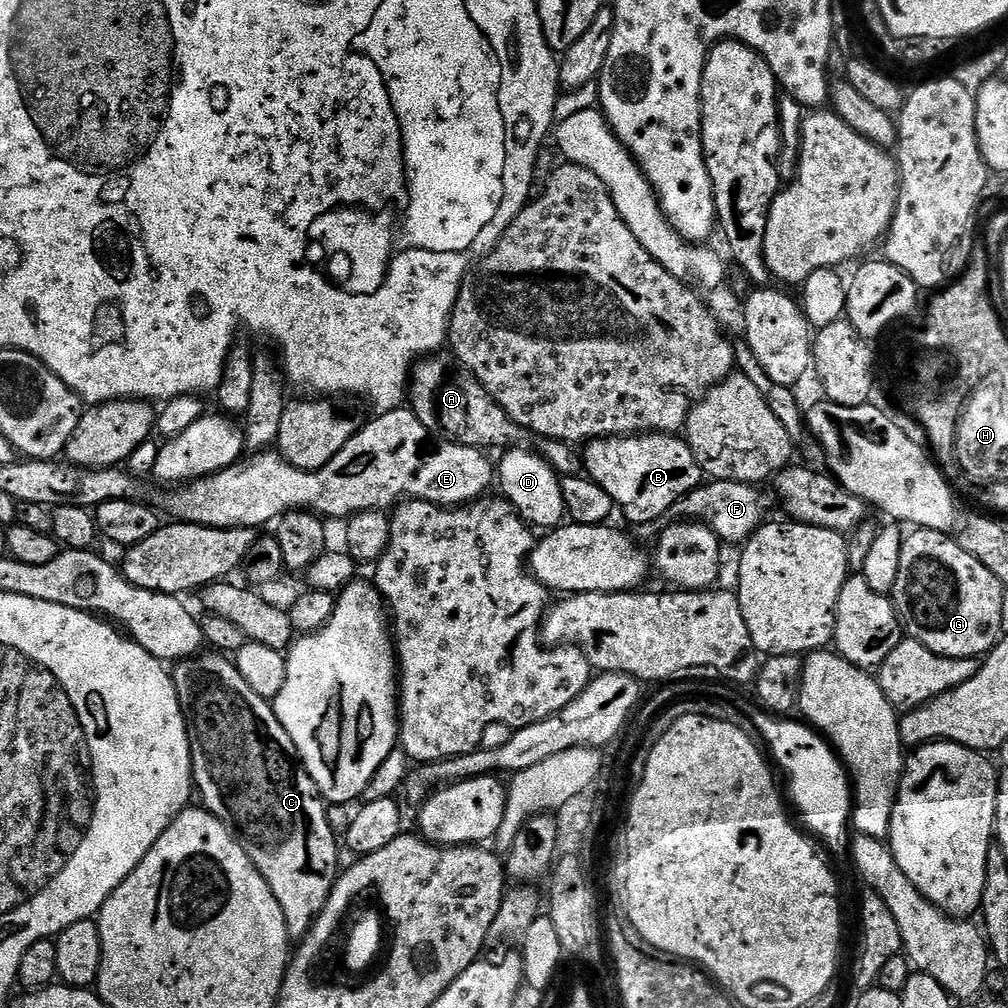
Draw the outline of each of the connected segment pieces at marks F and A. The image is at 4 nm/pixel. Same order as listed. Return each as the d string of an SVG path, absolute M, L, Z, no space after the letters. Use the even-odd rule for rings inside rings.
M712 480L701 483L700 487L687 492L673 506L671 515L680 522L705 524L721 542L728 540L739 545L746 542L765 523L768 508L764 505L764 496L755 484L743 484L737 480Z
M433 354L425 356L412 365L407 399L410 401L412 413L440 440L449 440L467 448L513 448L534 449L536 455L555 470L557 476L578 476L582 472L582 456L567 440L551 440L545 436L535 437L520 428L494 402L494 398L484 389L482 382L478 382L476 375L464 367L455 355ZM412 400L412 401L411 401ZM536 444L536 445L535 445Z

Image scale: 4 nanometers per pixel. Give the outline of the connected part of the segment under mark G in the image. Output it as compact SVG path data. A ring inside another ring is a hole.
M921 528L904 537L902 559L898 562L898 582L894 582L890 599L896 606L903 631L922 642L934 654L950 658L980 658L991 652L1002 636L1002 598L1005 585L979 560L962 550L951 535Z

